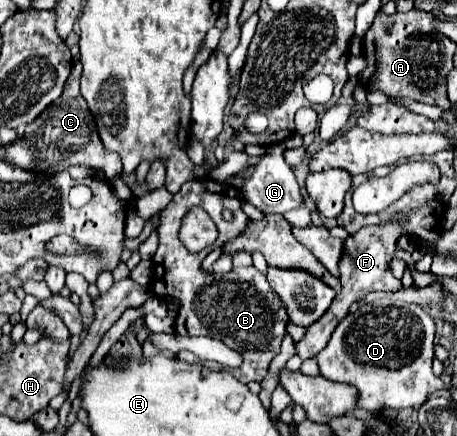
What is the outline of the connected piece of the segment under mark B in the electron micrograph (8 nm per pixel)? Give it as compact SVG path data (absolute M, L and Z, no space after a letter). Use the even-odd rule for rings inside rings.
M211 177L193 179L193 181L185 183L185 185L181 187L181 191L179 191L177 195L173 195L171 203L159 213L159 227L157 227L157 233L159 233L159 251L157 251L155 257L153 257L153 271L155 271L155 273L153 273L153 279L155 279L155 281L151 281L151 285L157 283L157 285L163 285L163 287L165 287L163 293L155 293L157 297L161 297L161 299L165 299L165 297L177 297L177 299L181 301L179 315L177 315L177 319L175 319L175 333L181 335L181 337L183 337L183 335L185 335L185 337L207 335L207 337L213 337L213 339L223 341L227 347L233 347L237 353L241 353L243 363L241 363L241 367L231 369L231 373L233 373L233 377L237 377L241 383L249 383L249 381L261 381L261 379L265 377L269 363L273 361L273 357L275 357L275 355L279 353L279 349L281 349L281 339L283 339L285 327L287 327L287 323L289 323L289 315L287 315L287 311L285 311L285 305L283 305L283 311L279 311L279 307L281 307L279 295L271 291L269 281L267 281L265 275L259 273L257 269L251 269L251 267L249 267L249 269L233 269L231 273L227 273L227 275L223 275L223 277L219 277L219 275L205 275L205 273L201 271L201 261L209 255L209 251L213 251L215 247L221 247L225 241L237 237L239 233L245 231L245 227L247 227L247 223L249 223L249 217L247 217L245 211L241 209L241 201L243 201L243 197L239 197L239 189L237 189L237 187L233 187L233 185L229 185L229 183L223 185L223 183L219 183L219 181L213 181ZM193 205L205 205L205 211L211 215L211 219L215 221L215 225L217 225L217 229L219 229L219 233L221 233L219 239L217 239L217 243L215 243L213 247L207 247L207 249L203 249L201 253L195 253L195 255L189 253L189 251L183 247L183 243L179 241L179 237L177 237L181 219L183 219L183 215L185 215ZM225 207L235 213L235 221L233 221L233 223L223 221L221 211L223 211Z

